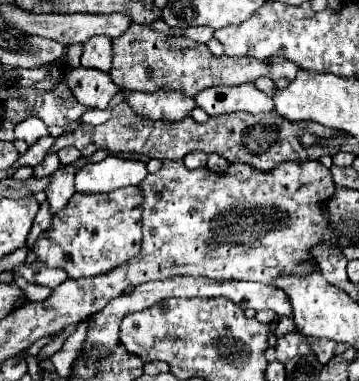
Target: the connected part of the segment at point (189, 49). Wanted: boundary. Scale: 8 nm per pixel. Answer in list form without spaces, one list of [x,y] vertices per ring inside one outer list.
[[[134,24],[122,36],[112,40],[112,68],[110,76],[118,86],[126,90],[138,92],[154,92],[154,90],[178,90],[188,96],[196,96],[200,90],[210,86],[236,86],[244,82],[254,82],[260,76],[270,76],[278,88],[286,88],[296,72],[300,70],[294,62],[286,58],[230,58],[230,56],[214,56],[206,44],[190,40],[186,36],[166,36],[164,32],[156,32],[150,26]]]

